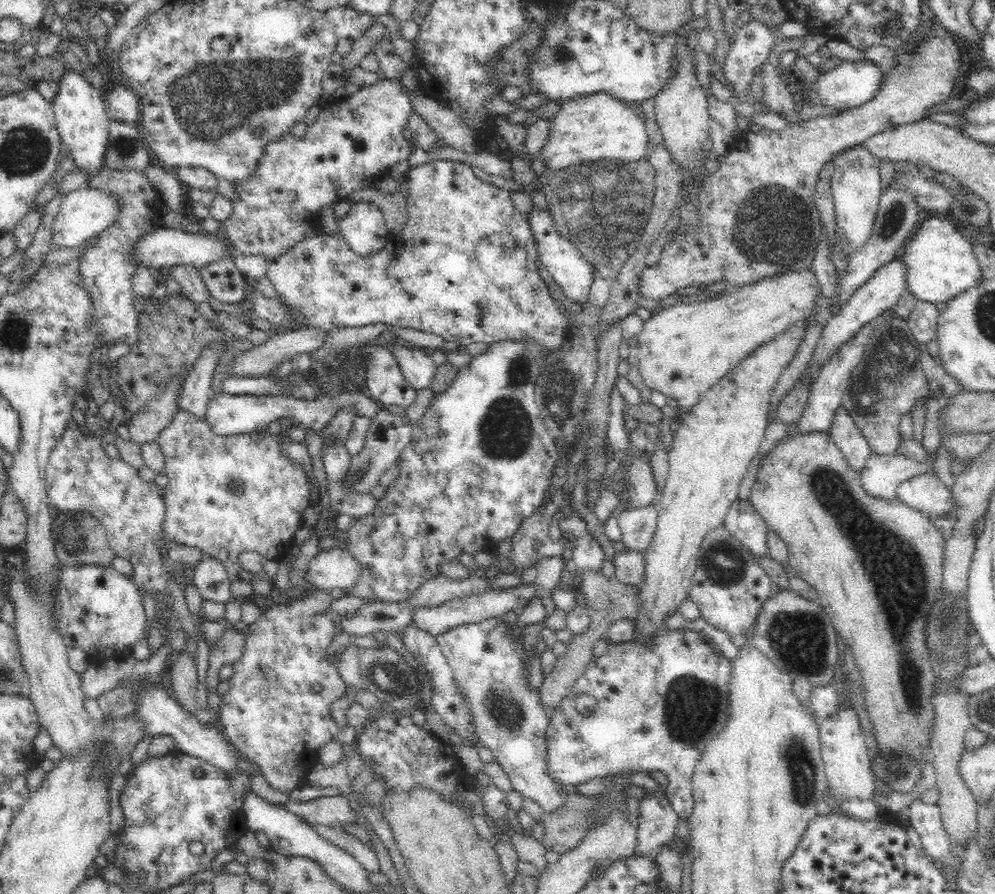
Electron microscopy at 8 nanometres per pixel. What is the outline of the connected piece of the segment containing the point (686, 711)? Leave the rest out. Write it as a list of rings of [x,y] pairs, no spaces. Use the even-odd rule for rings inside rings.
[[[694,630],[664,632],[663,636],[655,639],[655,646],[648,651],[630,642],[608,644],[604,654],[589,662],[584,674],[554,708],[555,713],[548,721],[548,750],[544,770],[550,780],[560,785],[577,785],[624,769],[644,772],[658,770],[668,778],[665,795],[675,813],[687,820],[693,809],[691,778],[695,764],[706,746],[724,730],[730,718],[733,664],[720,652],[715,652],[711,644]],[[580,694],[592,696],[596,700],[596,709],[586,714],[578,712],[574,700]]]

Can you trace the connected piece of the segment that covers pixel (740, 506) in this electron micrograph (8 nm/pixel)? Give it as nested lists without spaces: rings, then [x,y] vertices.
[[[749,500],[733,502],[723,523],[754,556],[770,557],[768,539],[766,539],[769,531],[768,525]]]

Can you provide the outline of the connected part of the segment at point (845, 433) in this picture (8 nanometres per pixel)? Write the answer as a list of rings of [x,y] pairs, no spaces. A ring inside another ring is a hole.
[[[841,405],[836,410],[828,434],[832,435],[852,469],[860,471],[870,456],[871,448],[868,439],[858,429],[858,425],[854,423],[844,406]]]

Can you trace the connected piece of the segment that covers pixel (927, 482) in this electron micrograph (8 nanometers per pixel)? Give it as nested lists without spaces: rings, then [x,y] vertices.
[[[920,474],[896,485],[895,496],[912,508],[937,518],[954,510],[952,491],[933,474]]]

